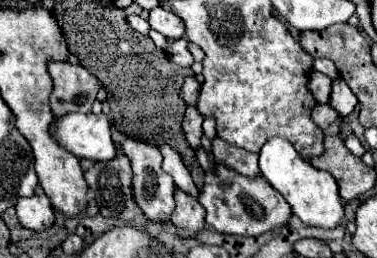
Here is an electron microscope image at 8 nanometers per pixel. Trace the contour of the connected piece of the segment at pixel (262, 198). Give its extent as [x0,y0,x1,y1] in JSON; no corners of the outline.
[199,164,293,236]

